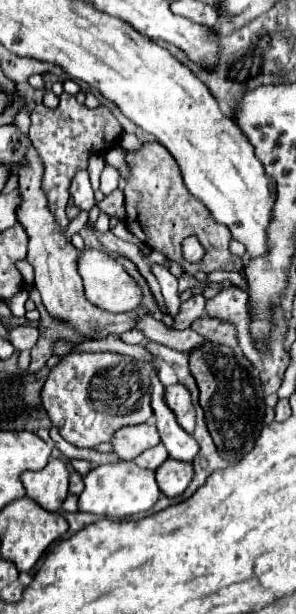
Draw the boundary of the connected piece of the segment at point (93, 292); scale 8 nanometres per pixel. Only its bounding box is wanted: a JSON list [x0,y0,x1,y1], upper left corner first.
[79,249,143,313]

